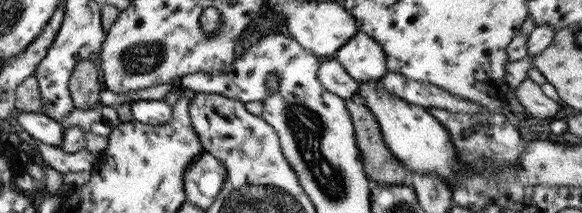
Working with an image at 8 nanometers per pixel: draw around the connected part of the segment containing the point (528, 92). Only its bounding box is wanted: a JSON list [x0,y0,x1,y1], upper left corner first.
[516,77,560,120]

